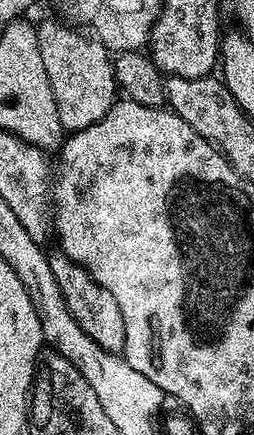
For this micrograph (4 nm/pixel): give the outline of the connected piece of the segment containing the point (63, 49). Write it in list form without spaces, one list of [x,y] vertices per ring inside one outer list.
[[[63,22],[38,23],[41,60],[45,63],[45,72],[49,75],[49,84],[53,84],[53,100],[57,100],[57,116],[61,116],[64,131],[84,130],[97,120],[101,120],[117,101],[117,87],[114,74],[114,61],[106,46],[98,38],[82,29],[74,30]]]

